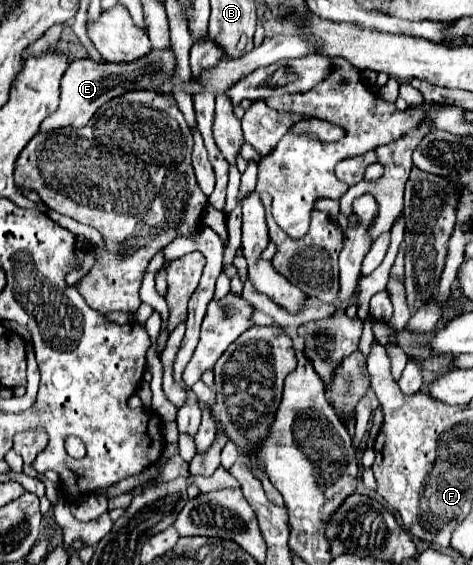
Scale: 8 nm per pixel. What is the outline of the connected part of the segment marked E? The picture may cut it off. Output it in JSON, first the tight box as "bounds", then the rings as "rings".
{"bounds":[40,47,176,133],"rings":[[[172,47],[152,49],[148,57],[142,57],[140,61],[134,61],[132,65],[116,65],[108,61],[98,63],[90,57],[78,59],[66,69],[62,77],[60,107],[56,109],[56,113],[44,119],[44,123],[40,125],[40,131],[48,133],[58,127],[84,127],[106,101],[136,89],[158,89],[160,85],[164,85],[164,81],[172,81],[174,73],[176,73],[176,55]]]}

